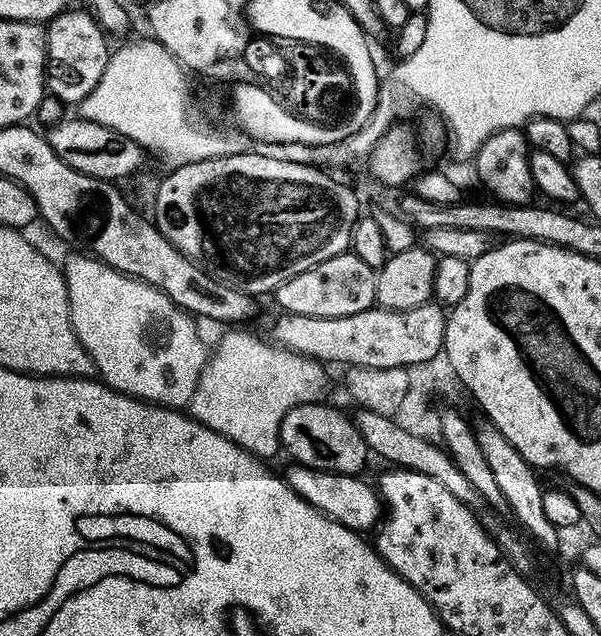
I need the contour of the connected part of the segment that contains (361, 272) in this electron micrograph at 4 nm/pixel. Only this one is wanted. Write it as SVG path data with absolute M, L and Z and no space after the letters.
M354 253L335 255L286 281L274 292L281 312L306 317L346 317L376 303L376 271Z

